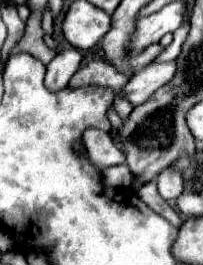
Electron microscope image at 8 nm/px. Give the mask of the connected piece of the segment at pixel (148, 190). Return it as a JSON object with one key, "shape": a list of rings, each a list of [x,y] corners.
{"shape":[[[152,180],[150,184],[144,184],[144,188],[138,190],[138,196],[140,196],[140,200],[142,200],[146,206],[150,206],[156,214],[160,214],[162,218],[166,218],[172,226],[176,226],[176,228],[182,226],[184,220],[182,220],[182,218],[174,212],[174,208],[172,208],[168,202],[164,202],[162,196],[158,194],[156,180]]]}

